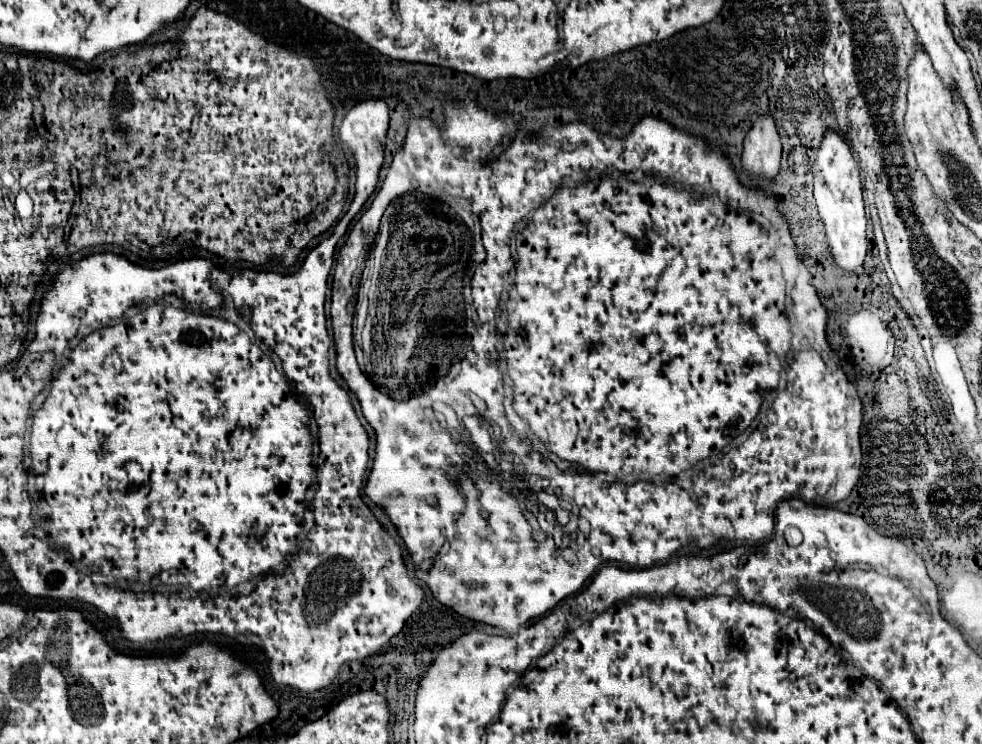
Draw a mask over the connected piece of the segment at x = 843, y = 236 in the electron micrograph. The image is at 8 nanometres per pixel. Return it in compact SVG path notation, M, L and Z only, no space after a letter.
M829 130L817 150L817 160L813 164L813 178L815 178L815 200L817 210L825 226L827 242L831 248L833 262L843 268L845 272L857 272L867 254L867 238L865 238L865 210L863 210L863 196L861 196L861 178L859 166L853 158L849 144Z

